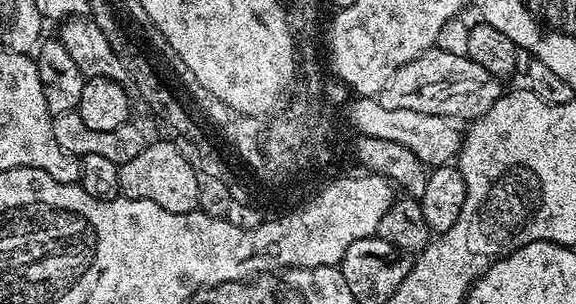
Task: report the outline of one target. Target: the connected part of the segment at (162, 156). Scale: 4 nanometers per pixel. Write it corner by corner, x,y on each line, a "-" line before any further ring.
152,140
141,151
119,166
119,192
130,201
148,201
165,207
174,213
194,213
199,208
197,199
197,169
192,162
181,155
178,144

